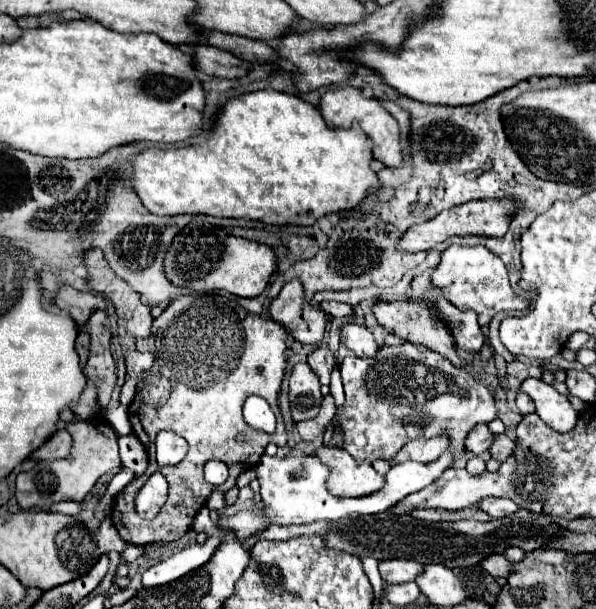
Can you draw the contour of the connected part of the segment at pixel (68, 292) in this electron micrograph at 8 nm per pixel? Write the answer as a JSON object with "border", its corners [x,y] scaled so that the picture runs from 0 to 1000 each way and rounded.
{"border":[[[104,468],[97,475],[97,481],[91,484],[91,498],[107,511],[114,507],[131,534],[144,530],[148,521],[164,507],[178,511],[178,491],[171,484],[154,481],[154,478],[138,481],[138,478],[128,478],[124,471],[111,471],[111,468]]]}

